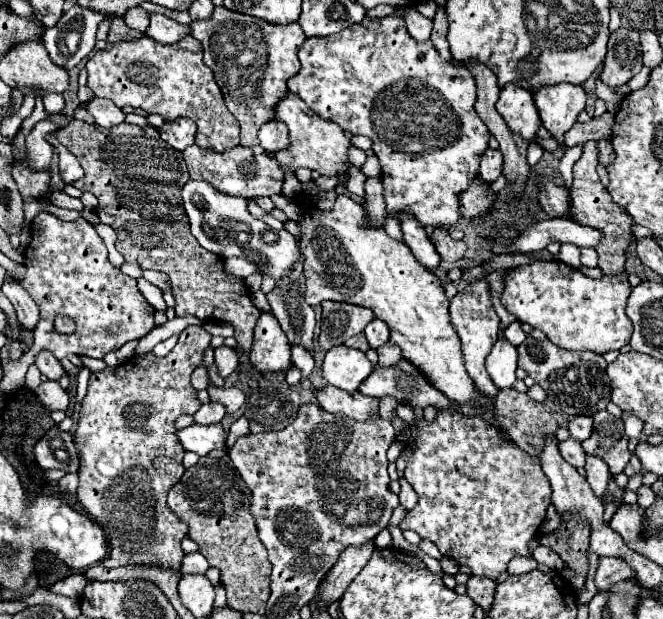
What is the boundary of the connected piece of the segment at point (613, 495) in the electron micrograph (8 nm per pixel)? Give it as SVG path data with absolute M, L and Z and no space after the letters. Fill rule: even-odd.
M610 478L608 494L604 494L604 498L602 498L602 502L604 502L604 522L608 522L612 518L612 514L618 510L618 506L622 504L622 494L624 494L624 490L616 486L614 478Z

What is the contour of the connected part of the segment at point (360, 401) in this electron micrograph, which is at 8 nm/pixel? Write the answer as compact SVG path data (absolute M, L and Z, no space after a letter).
M326 384L322 390L316 390L316 398L318 398L318 404L336 414L336 412L342 412L354 420L366 420L374 410L378 410L378 400L372 398L372 396L366 396L366 394L360 394L360 392L344 392L336 386L330 386Z

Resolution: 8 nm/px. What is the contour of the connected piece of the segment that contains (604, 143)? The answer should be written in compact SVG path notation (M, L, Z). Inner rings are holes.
M600 138L596 142L596 146L598 146L598 162L604 164L604 166L608 166L608 162L614 160L614 150L612 150L610 140L608 138Z

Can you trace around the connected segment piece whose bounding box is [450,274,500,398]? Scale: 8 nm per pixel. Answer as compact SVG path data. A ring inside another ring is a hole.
M486 274L468 284L468 294L466 292L458 292L452 302L450 302L450 318L452 318L452 326L456 328L460 340L462 340L462 354L464 354L464 362L466 362L466 370L470 374L470 378L476 382L476 388L480 390L480 394L488 396L488 398L496 398L498 388L492 384L484 360L488 356L488 352L492 350L494 342L498 340L498 328L500 328L500 318L492 308L490 302L490 286L486 282Z

